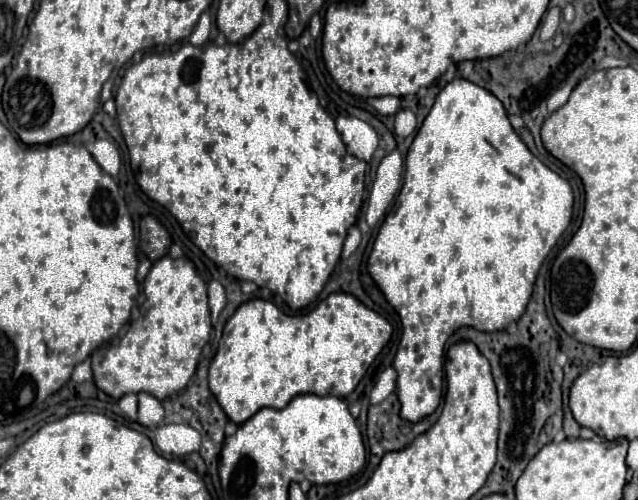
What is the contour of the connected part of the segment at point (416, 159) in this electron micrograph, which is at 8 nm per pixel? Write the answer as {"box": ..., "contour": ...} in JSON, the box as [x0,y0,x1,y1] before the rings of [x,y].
{"box":[368,77,574,421],"contour":[[[460,77],[450,81],[438,93],[434,107],[426,115],[422,127],[418,129],[418,133],[408,149],[405,157],[404,183],[402,183],[400,195],[394,203],[392,211],[386,215],[380,231],[376,235],[372,253],[368,257],[370,277],[376,281],[376,285],[384,293],[386,301],[396,309],[396,313],[400,315],[402,327],[404,327],[404,333],[402,333],[402,339],[398,345],[398,353],[394,357],[394,369],[398,375],[396,395],[400,397],[400,405],[402,405],[400,417],[404,417],[406,421],[422,421],[424,417],[428,417],[436,411],[440,397],[442,397],[444,347],[446,347],[446,341],[452,337],[452,333],[456,333],[456,329],[472,325],[472,329],[488,329],[488,333],[492,333],[492,329],[506,329],[510,323],[518,321],[524,315],[524,309],[526,309],[530,295],[532,295],[532,289],[534,289],[538,269],[540,269],[542,261],[546,259],[546,255],[556,245],[558,237],[566,231],[566,227],[572,219],[572,203],[574,203],[574,195],[572,195],[572,187],[568,185],[568,181],[562,179],[560,175],[556,175],[554,171],[550,171],[542,161],[538,161],[528,151],[528,147],[522,143],[522,139],[512,129],[504,105],[492,93],[488,93],[486,89],[474,85],[466,79],[460,79]]]}

